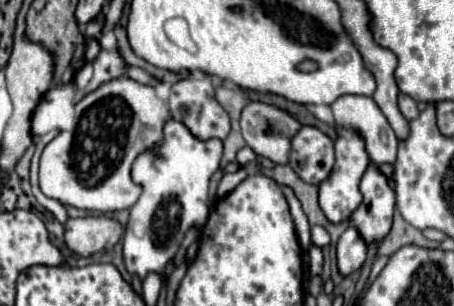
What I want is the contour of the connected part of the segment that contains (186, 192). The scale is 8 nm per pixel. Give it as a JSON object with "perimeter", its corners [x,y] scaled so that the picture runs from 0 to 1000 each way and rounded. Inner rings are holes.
{"perimeter":[[[374,386],[361,405],[361,458],[322,497],[313,497],[295,536],[291,536],[291,588],[313,608],[313,634],[304,660],[286,680],[286,712],[278,739],[278,771],[273,771],[273,856],[282,889],[304,895],[317,908],[326,889],[357,889],[366,863],[383,843],[405,758],[423,739],[449,739],[458,719],[458,601],[467,569],[485,549],[485,516],[489,516],[489,464],[480,451],[458,451],[458,458],[436,458],[405,399],[392,399]],[[361,673],[357,712],[344,712],[348,680]]]}

